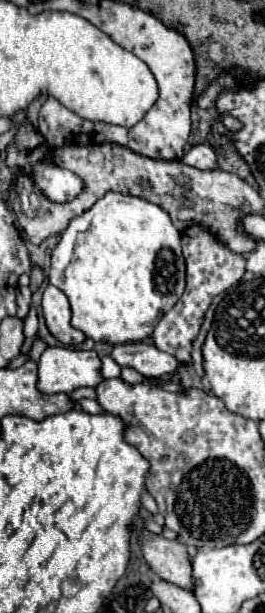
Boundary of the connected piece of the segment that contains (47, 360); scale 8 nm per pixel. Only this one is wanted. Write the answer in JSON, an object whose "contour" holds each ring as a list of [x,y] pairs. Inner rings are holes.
{"contour":[[[47,347],[39,359],[37,389],[45,395],[71,393],[77,387],[95,387],[101,381],[101,361],[95,351],[71,349],[71,347]]]}

